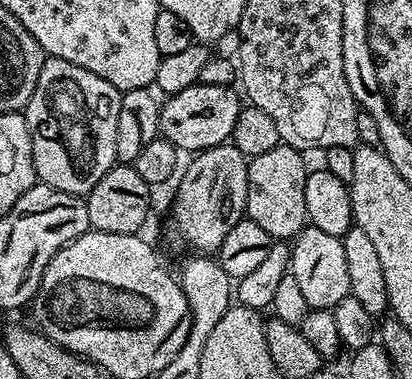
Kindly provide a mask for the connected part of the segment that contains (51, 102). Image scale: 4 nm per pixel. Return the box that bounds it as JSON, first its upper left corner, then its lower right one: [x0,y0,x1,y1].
[24,57,122,197]

